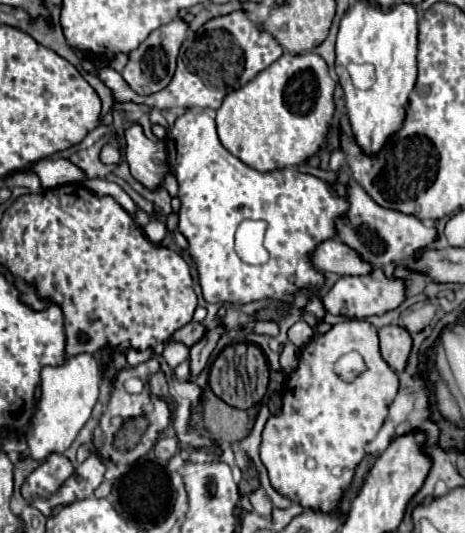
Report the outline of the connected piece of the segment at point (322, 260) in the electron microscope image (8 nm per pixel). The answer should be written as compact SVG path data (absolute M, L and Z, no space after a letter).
M326 240L322 242L314 254L312 262L322 272L336 272L336 274L368 274L374 270L374 266L358 256L358 252L344 242Z

